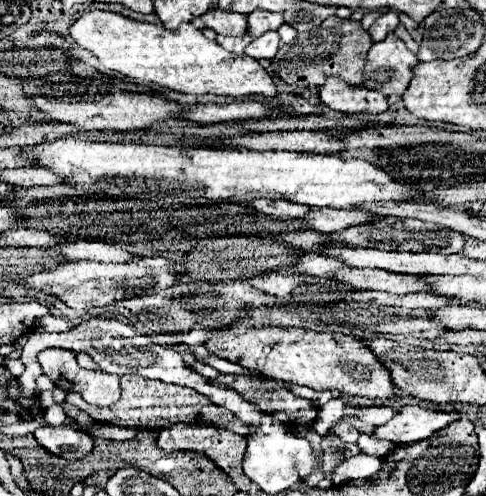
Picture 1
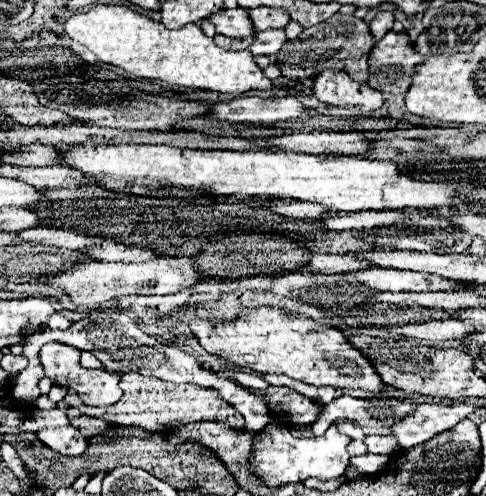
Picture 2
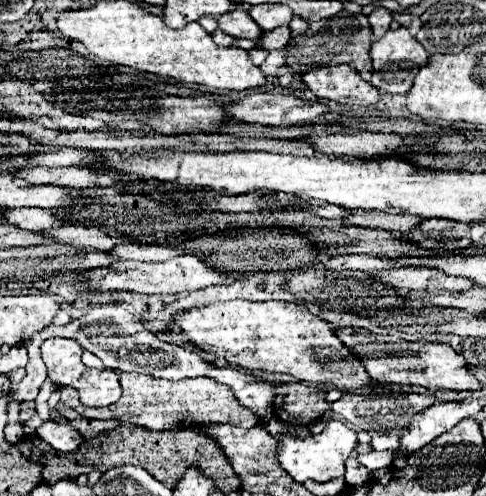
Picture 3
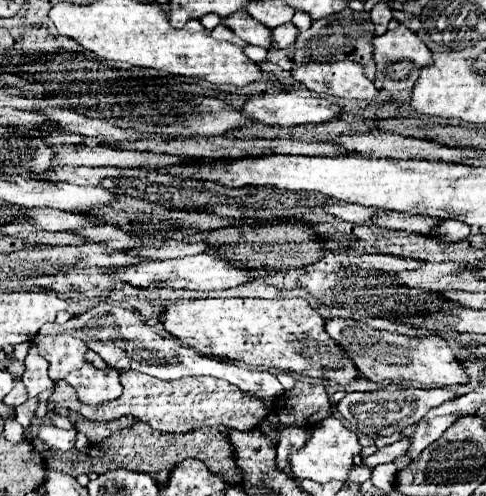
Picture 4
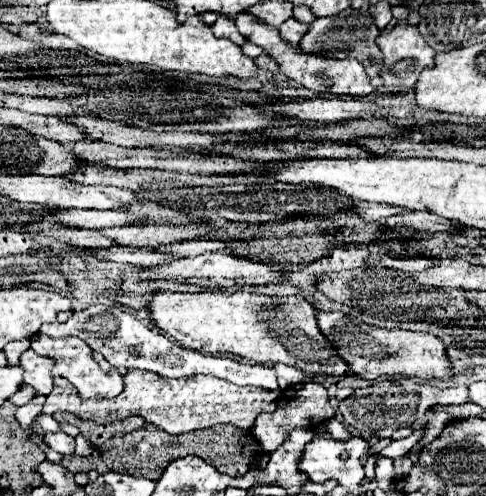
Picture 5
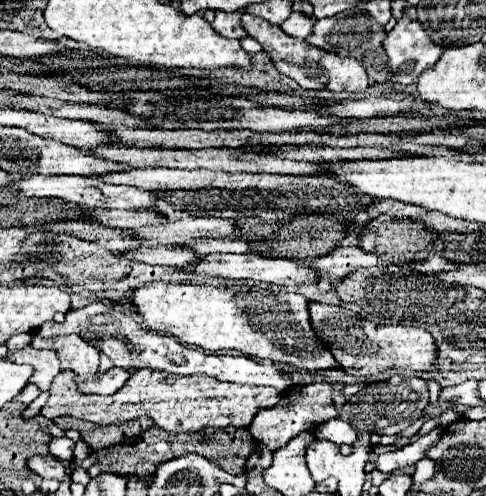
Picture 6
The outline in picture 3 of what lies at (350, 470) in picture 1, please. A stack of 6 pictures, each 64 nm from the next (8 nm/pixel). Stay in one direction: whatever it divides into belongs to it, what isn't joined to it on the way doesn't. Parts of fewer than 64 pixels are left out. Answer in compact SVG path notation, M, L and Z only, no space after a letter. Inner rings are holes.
M382 450L382 452L370 452L370 454L360 454L358 460L362 466L366 466L370 472L378 470L378 468L388 468L392 464L394 458L394 450Z

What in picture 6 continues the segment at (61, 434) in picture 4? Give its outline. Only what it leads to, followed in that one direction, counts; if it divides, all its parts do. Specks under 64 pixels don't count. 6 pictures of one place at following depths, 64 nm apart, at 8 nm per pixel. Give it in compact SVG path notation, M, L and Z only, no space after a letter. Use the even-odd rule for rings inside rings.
M66 436L62 438L52 438L50 440L50 454L56 456L62 462L72 462L74 458L74 442Z

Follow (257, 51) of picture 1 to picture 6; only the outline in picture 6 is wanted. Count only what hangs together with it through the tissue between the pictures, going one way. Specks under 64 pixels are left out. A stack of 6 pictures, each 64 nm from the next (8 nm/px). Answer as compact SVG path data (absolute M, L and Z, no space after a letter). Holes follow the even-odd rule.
M292 12L288 20L282 24L282 30L294 38L308 38L312 32L312 24L316 22L314 16L306 16L302 12Z

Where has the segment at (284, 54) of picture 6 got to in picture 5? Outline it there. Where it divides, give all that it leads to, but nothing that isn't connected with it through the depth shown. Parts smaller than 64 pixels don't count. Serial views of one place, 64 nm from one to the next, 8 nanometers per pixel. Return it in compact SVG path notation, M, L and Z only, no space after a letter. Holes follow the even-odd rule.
M248 12L238 14L234 18L234 22L236 22L240 34L246 40L262 46L264 52L278 62L282 74L296 80L304 88L314 90L316 94L330 92L330 94L350 94L350 96L368 96L368 94L374 92L370 78L368 78L368 74L364 72L364 66L358 60L328 60L328 58L322 58L322 56L308 56L308 52L300 52L298 46L292 46L286 40L282 40L278 28L272 28L272 26L264 24L262 20L256 20Z

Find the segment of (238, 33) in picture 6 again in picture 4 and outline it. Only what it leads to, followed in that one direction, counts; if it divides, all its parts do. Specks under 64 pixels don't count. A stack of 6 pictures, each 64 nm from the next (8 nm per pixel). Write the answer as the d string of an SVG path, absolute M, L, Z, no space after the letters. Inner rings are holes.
M222 22L212 30L212 38L216 38L216 40L228 40L228 42L234 42L234 44L238 44L238 46L246 46L246 42L240 40L232 30L224 28Z

